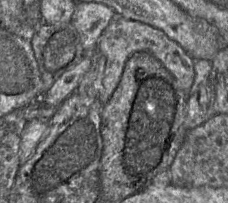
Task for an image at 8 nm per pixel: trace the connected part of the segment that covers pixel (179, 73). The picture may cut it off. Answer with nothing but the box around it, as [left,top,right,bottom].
[96,16,195,104]

